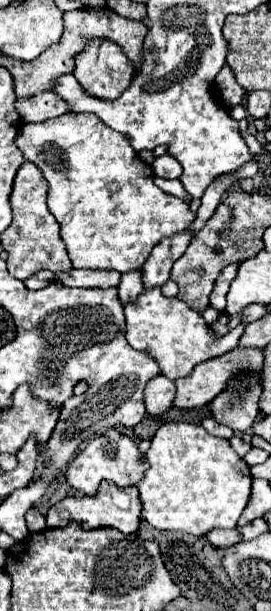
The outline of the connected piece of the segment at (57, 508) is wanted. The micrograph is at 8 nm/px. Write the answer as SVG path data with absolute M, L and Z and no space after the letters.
M115 485L103 487L95 497L65 497L57 505L53 505L47 513L47 527L65 527L71 521L81 523L83 529L101 529L101 527L113 527L121 533L135 533L141 523L141 501L137 487L125 487L119 489Z

